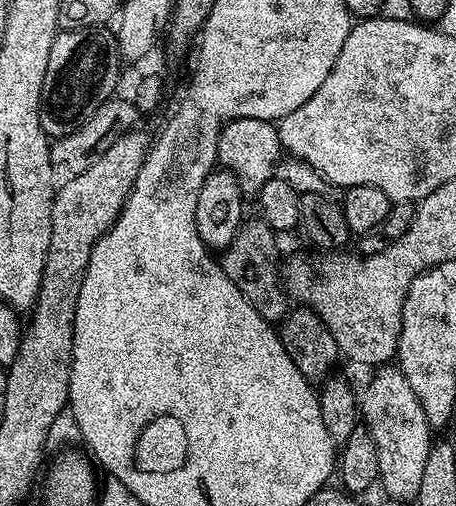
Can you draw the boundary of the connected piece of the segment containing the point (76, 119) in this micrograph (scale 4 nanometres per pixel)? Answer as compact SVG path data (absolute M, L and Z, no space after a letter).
M108 29L60 31L50 45L50 65L40 98L42 129L53 139L72 134L87 121L107 99L113 98L120 79L120 47L115 34Z

